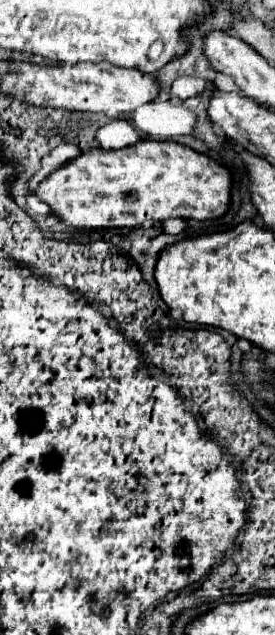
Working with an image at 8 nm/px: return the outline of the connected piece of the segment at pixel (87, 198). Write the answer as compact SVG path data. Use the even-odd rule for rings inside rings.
M138 140L134 146L120 150L90 148L82 150L76 158L52 170L32 192L36 198L46 202L52 214L72 228L136 228L150 226L166 218L194 218L208 220L218 218L226 212L230 202L230 172L218 162L194 152L188 146L166 140Z

